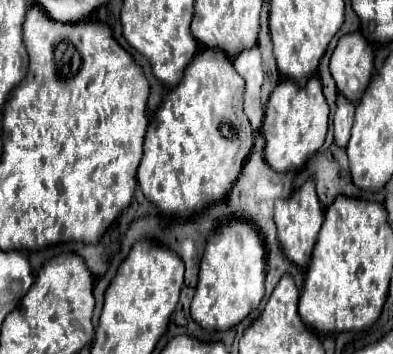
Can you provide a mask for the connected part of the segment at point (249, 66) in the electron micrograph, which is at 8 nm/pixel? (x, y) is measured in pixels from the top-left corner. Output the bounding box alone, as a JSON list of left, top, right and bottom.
[234,46,264,130]

